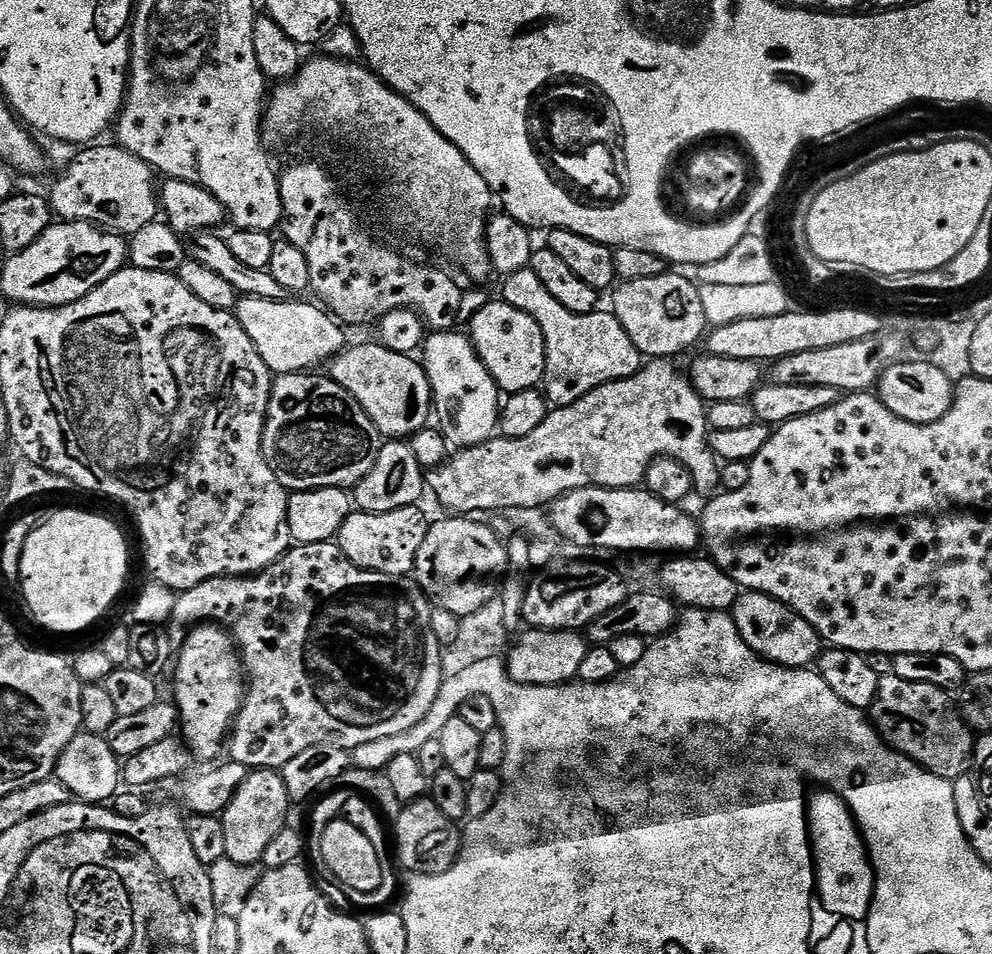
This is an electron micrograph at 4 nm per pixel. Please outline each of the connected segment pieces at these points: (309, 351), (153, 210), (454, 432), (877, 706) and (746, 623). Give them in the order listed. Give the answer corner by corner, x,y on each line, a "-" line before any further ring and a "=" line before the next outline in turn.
245,296
234,309
237,322
246,330
250,342
254,342
258,354
262,354
262,362
266,362
276,376
319,369
316,367
323,360
331,361
346,347
345,329
323,307
299,304
296,300
299,299
267,300
=
115,143
99,144
81,147
72,165
57,178
50,191
52,210
61,221
87,222
130,238
142,226
157,223
158,176
142,158
=
460,330
433,331
422,345
422,363
432,387
434,412
438,420
440,416
438,427
444,433
444,438
449,445
453,449
459,450
470,446
478,446
482,442
493,439
498,432
502,393
499,386
494,382
490,370
486,370
482,358
476,353
471,335
464,333
463,336
=
881,676
880,685
878,686
878,694
876,700
872,703
870,709
870,719
877,732
884,737
884,743
889,748
900,752
903,756
909,756
915,764
920,764
928,772
933,772
938,778
946,778
947,780
957,780
959,776
969,775
970,769
974,764
974,733
971,728
964,722
963,716
960,715
957,705
954,703
953,697
949,693
944,692
938,686
926,686
926,682
906,682
897,676
=
741,591
736,604
730,613
734,623
738,626
738,634
759,656
772,664
780,664
784,668
807,668
819,661
822,651
820,635
790,606
773,596
761,592

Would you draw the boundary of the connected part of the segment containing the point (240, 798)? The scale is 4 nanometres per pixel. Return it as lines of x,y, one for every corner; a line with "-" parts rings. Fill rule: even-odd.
262,768
249,771
246,782
239,787
230,806
222,817
222,830
226,830
226,857
239,864
259,865
266,848
289,823
290,801
286,782
279,771

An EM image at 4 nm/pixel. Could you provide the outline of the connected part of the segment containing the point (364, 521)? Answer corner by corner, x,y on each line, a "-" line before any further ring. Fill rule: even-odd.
413,506
389,512
353,511
340,528
340,549
359,568
378,574
411,577
416,571
418,550
422,550
422,542
430,527
430,520
424,517
422,509
423,507

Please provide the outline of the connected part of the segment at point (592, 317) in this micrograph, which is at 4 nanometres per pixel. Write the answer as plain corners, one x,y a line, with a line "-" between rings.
531,266
507,273
503,280
504,303
530,314
544,335
546,366
542,391
552,408
570,406
578,402
578,398
590,394
590,390
606,382
625,380
640,371
642,357
638,346
630,342
630,334
626,334
622,322
618,322
611,311
574,314
566,310
566,306
562,306
562,302
558,302
558,298
554,298
546,286
542,286

